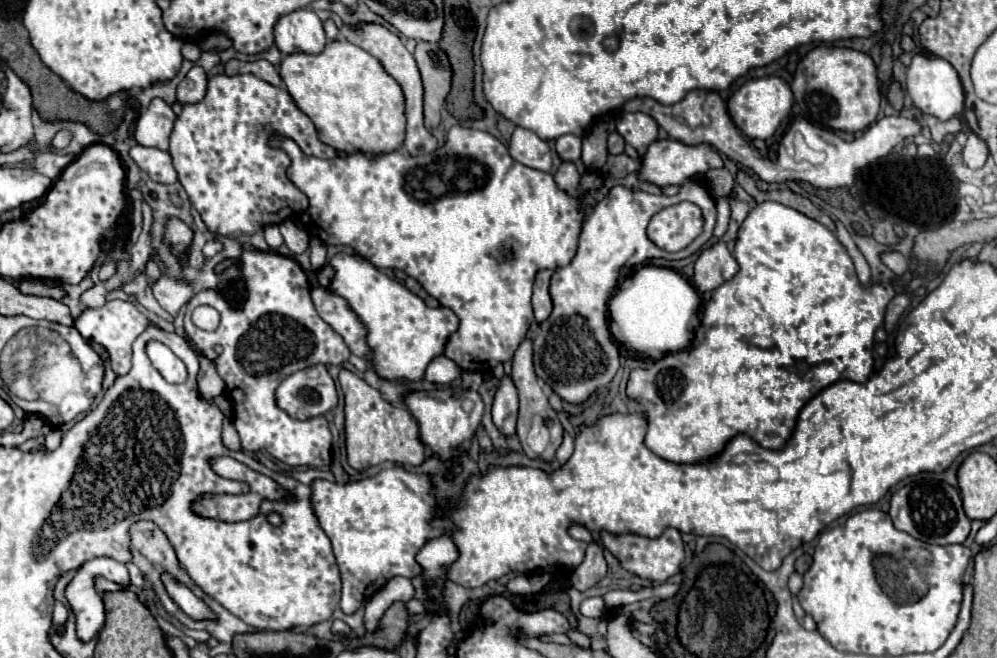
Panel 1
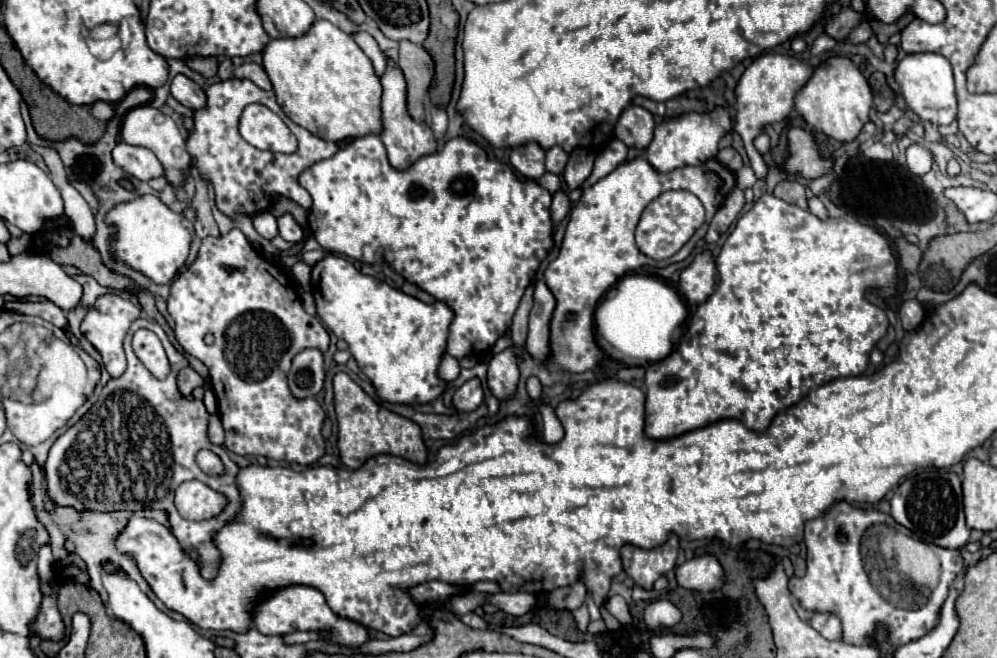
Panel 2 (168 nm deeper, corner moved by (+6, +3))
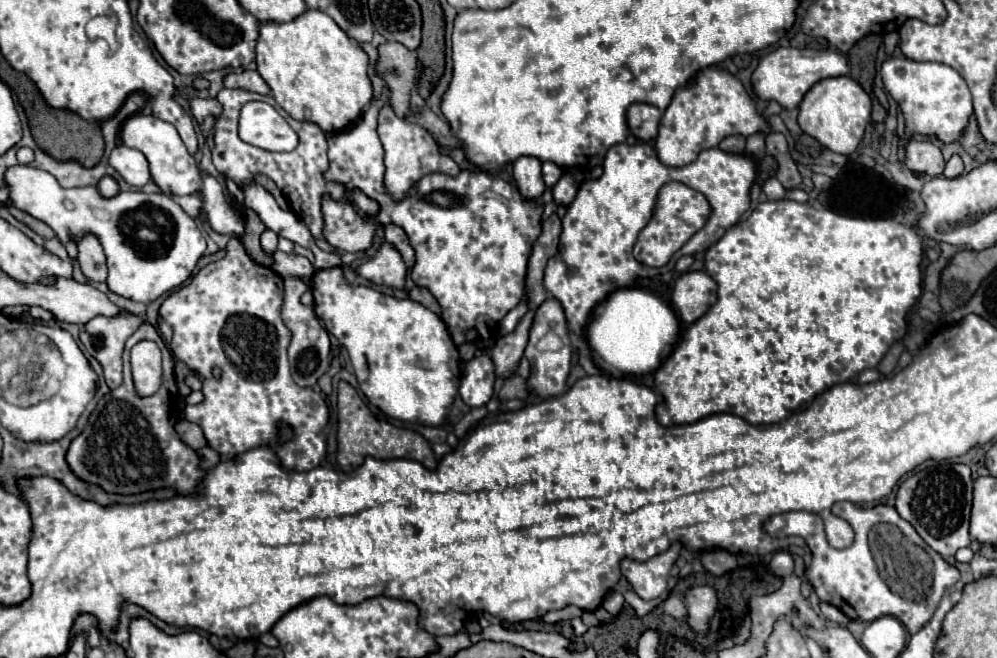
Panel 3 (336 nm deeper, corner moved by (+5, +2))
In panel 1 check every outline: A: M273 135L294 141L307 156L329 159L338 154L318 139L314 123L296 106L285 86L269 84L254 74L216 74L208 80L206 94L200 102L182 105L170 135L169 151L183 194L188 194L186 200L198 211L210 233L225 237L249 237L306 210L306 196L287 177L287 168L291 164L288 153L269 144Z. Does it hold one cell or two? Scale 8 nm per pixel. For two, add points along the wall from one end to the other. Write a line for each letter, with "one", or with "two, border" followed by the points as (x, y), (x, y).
A: one

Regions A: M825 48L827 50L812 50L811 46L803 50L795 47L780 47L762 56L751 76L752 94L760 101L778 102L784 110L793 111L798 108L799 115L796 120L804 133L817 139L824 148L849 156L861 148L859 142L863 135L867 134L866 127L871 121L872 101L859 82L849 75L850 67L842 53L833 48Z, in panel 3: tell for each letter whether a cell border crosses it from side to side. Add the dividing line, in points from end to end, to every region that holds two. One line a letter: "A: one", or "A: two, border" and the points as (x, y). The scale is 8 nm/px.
A: two, border (848, 74), (819, 79), (804, 94), (798, 103), (798, 107)

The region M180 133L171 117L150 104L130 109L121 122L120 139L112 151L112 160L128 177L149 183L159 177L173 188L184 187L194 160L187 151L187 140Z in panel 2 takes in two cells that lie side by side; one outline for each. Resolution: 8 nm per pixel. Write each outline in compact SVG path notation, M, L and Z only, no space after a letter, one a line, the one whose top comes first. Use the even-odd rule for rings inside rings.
M150 104L130 109L123 118L119 130L119 138L127 145L150 149L158 158L164 169L164 183L176 187L184 187L188 173L191 171L193 158L187 151L187 140L180 134L178 127L171 117L165 115Z
M120 140L111 154L114 164L123 169L127 176L136 177L139 181L152 183L154 177L163 179L164 169L154 153L145 147L127 145Z

